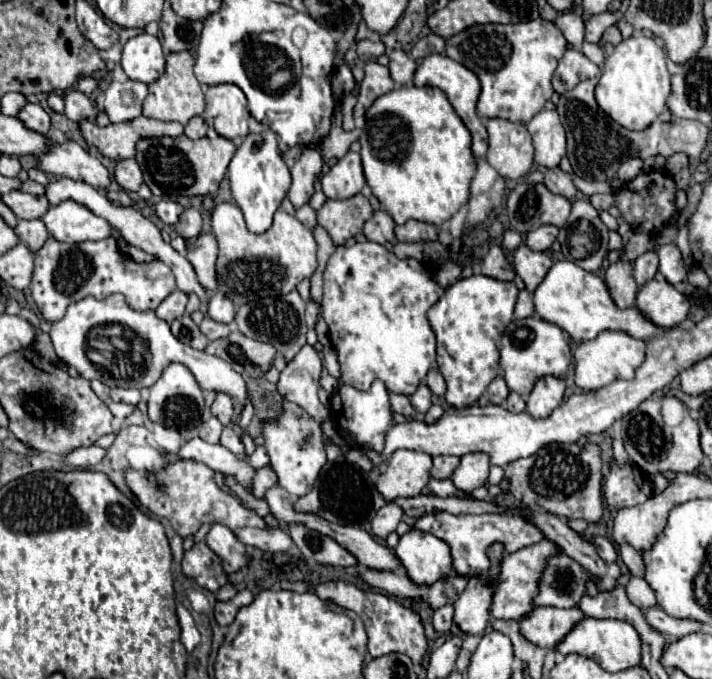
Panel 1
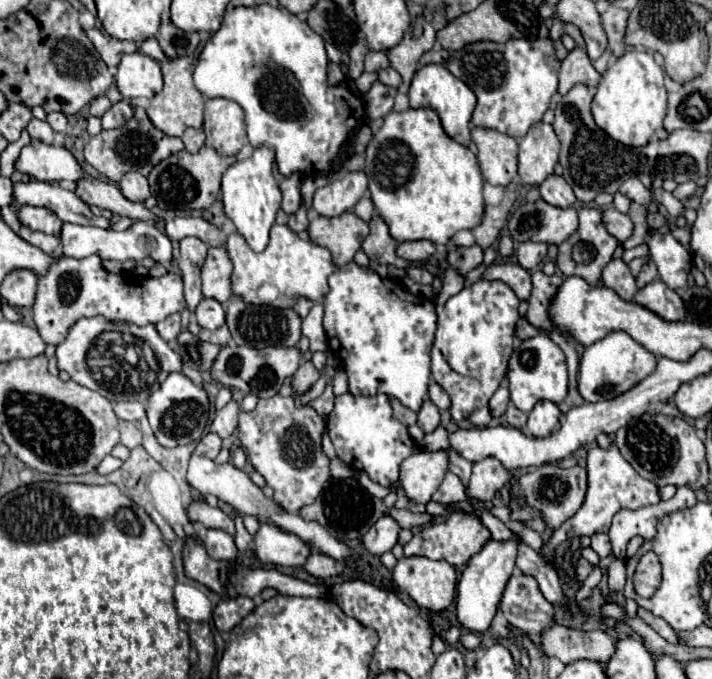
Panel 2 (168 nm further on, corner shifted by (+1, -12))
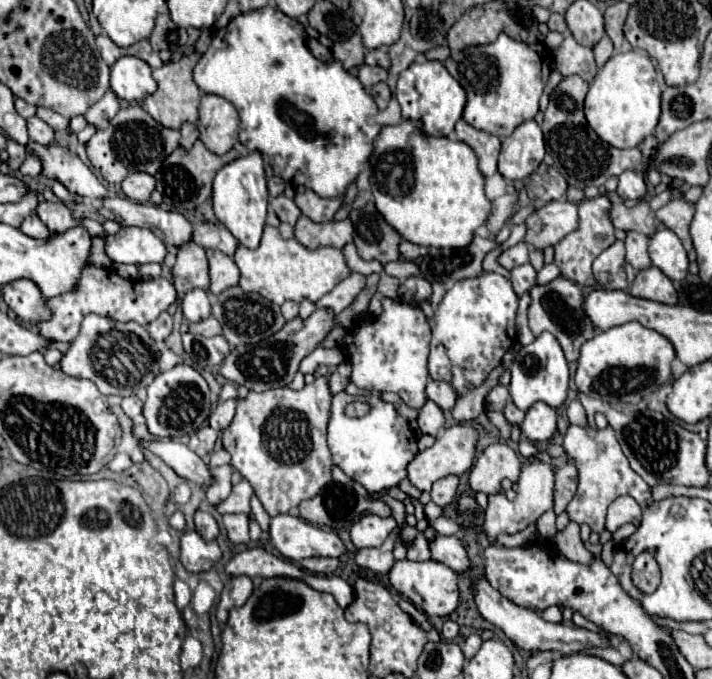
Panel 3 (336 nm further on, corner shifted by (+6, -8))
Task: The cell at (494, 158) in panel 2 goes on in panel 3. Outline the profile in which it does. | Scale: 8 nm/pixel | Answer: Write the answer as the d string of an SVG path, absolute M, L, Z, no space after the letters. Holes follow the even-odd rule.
M458 120L456 124L456 138L466 142L478 156L478 168L482 172L482 176L492 176L498 172L498 156L500 156L500 148L502 148L502 140L494 134L476 130L474 126L470 126L464 120Z

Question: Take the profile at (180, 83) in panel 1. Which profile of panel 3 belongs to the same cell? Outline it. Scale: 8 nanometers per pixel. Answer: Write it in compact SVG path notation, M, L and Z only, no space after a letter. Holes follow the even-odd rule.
M190 54L184 56L180 62L174 64L164 64L162 68L156 68L152 72L154 80L158 82L158 90L154 94L150 94L144 100L144 110L162 126L166 128L180 128L184 122L192 122L194 124L194 110L196 110L196 120L198 120L198 102L200 102L200 90L192 80L192 68L198 62L200 54Z

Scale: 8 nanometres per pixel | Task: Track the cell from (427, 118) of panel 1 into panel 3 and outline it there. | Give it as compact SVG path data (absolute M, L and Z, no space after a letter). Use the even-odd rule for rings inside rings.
M402 120L400 124L392 124L392 126L384 126L376 144L374 144L374 150L372 150L372 156L370 156L370 190L374 194L374 204L378 208L378 212L382 214L382 218L408 242L412 244L422 244L422 246L436 246L436 248L464 248L472 242L472 236L474 236L474 230L478 226L484 224L484 220L488 218L490 214L490 200L484 196L484 176L480 174L478 170L478 158L474 156L474 150L468 146L468 144L462 144L460 140L456 140L453 137L444 136L428 136L424 130L422 130L422 122L420 120Z

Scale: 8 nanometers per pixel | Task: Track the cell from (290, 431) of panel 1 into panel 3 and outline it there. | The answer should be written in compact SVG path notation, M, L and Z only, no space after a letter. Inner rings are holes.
M316 378L302 390L294 392L290 388L274 388L268 392L250 392L244 400L236 402L236 416L232 424L224 430L222 442L230 452L230 464L252 484L256 496L264 504L270 516L286 514L290 508L298 506L302 500L314 498L328 482L332 458L326 444L326 426L330 418L330 400L326 378Z

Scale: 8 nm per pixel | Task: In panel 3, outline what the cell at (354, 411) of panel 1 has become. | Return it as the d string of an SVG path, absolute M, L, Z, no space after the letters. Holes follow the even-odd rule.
M338 392L332 396L332 412L328 422L328 446L332 452L332 460L344 470L346 476L360 482L368 492L388 490L402 478L406 478L406 464L418 452L416 436L390 402L384 402L378 396L366 396L364 400L372 406L372 410L362 418L350 418L344 414L344 408L352 400L358 398L350 398L350 394L346 392Z

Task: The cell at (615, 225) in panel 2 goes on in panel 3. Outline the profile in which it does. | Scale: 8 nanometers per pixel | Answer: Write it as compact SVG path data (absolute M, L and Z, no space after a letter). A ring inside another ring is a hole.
M640 202L632 208L626 208L624 204L612 204L610 220L616 228L622 228L626 232L642 232L646 236L652 236L658 228L658 220L646 202Z

